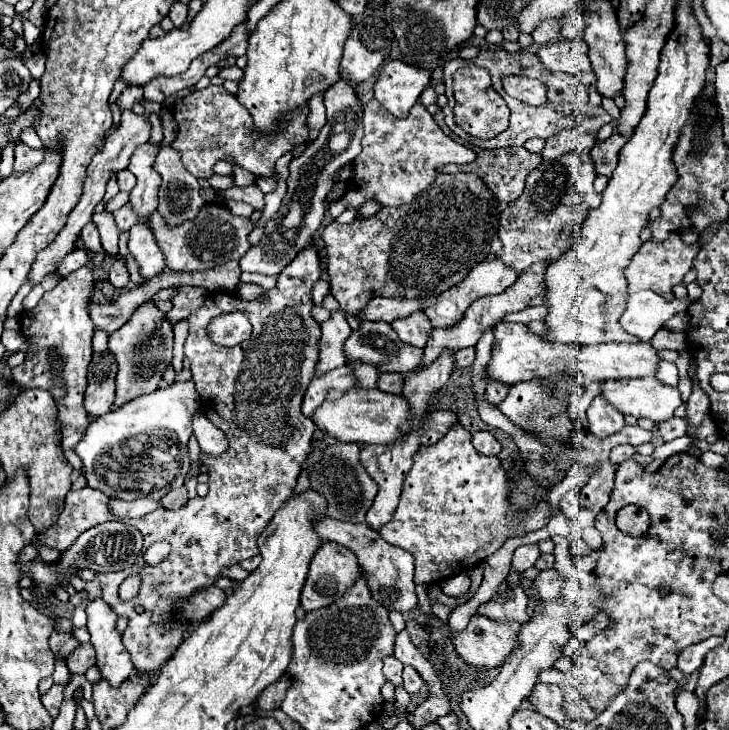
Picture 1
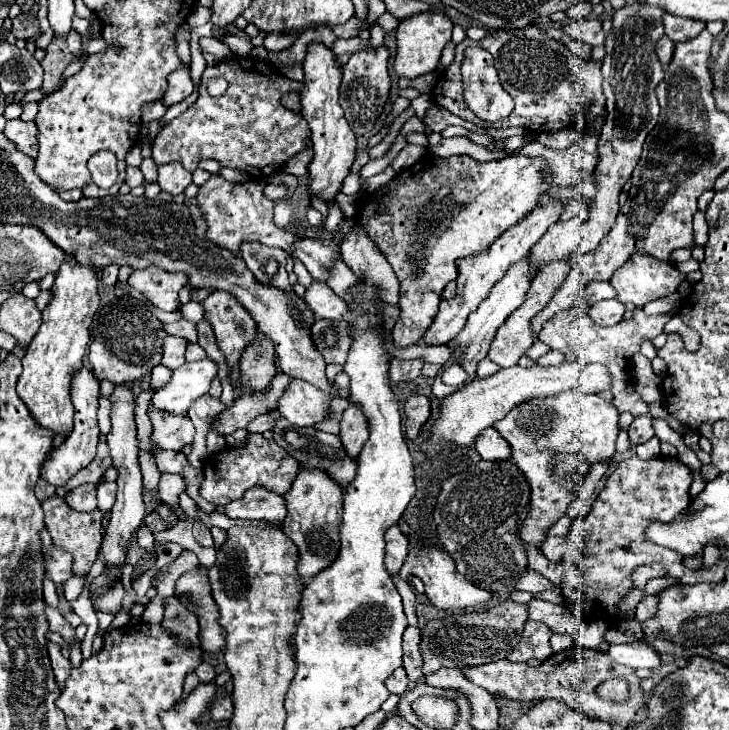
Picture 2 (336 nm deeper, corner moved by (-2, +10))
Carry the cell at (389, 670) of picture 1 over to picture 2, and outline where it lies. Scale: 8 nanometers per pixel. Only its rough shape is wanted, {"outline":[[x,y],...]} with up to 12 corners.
{"outline":[[403,667],[395,669],[385,681],[391,693],[403,695],[409,679]]}

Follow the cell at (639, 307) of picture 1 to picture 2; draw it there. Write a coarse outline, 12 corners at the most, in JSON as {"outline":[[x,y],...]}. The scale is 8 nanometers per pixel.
{"outline":[[617,299],[599,301],[589,309],[597,325],[615,325],[625,305]]}

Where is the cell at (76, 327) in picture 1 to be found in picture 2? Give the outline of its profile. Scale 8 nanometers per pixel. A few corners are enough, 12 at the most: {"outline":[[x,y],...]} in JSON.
{"outline":[[75,371],[75,427],[41,477],[65,485],[95,457],[99,381]]}

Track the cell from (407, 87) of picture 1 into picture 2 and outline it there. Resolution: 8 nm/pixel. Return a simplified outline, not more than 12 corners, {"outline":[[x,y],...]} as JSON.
{"outline":[[425,11],[397,27],[399,77],[435,71],[453,23]]}

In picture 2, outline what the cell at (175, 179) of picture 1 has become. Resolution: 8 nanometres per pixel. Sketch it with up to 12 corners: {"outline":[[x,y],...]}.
{"outline":[[179,163],[159,165],[161,191],[179,195],[191,183]]}

